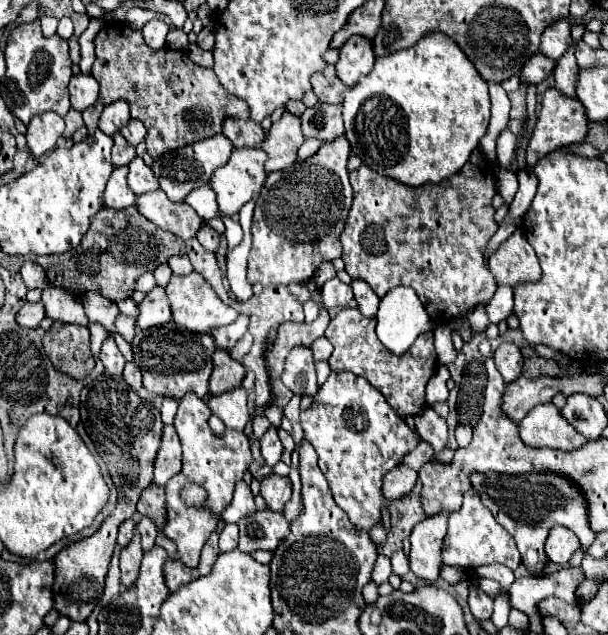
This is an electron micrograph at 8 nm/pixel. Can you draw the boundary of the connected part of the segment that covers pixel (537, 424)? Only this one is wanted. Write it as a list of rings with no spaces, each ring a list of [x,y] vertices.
[[[544,403],[542,407],[534,407],[526,419],[518,425],[520,437],[528,447],[548,447],[548,449],[558,449],[558,451],[576,451],[578,447],[584,447],[590,439],[580,435],[562,415],[560,409],[554,407],[554,403]]]

